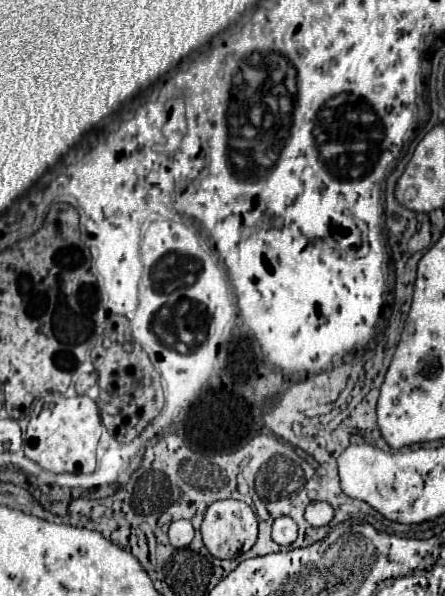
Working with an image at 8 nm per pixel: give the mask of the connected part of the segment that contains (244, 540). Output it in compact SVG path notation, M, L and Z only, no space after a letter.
M233 499L215 501L205 511L205 519L201 523L201 535L203 535L205 547L209 549L211 555L215 555L217 559L235 559L235 557L247 553L255 545L257 517L255 517L253 509L243 501L233 501Z

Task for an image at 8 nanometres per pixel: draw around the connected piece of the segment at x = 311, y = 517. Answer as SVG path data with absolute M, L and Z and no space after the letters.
M311 501L307 505L307 511L305 511L305 519L313 527L325 527L325 525L329 525L331 519L333 519L333 515L335 515L333 507L329 503L325 503L325 501Z

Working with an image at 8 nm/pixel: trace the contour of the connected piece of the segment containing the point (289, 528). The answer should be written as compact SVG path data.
M277 517L273 523L273 541L289 547L297 539L297 523L291 517Z

